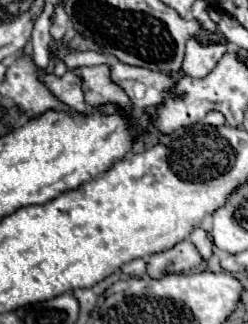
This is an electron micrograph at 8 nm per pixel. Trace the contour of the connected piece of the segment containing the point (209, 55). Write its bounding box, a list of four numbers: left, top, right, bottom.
[182,39,230,79]

